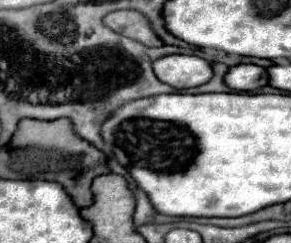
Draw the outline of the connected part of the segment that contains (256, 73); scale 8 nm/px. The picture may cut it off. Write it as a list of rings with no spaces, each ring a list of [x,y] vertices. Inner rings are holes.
[[[237,65],[229,69],[225,83],[235,91],[255,91],[267,83],[267,73],[257,65]]]

